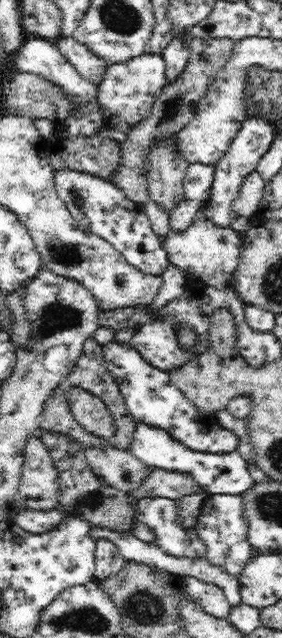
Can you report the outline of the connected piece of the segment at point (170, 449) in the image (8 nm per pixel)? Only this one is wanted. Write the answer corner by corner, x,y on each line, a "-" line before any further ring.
144,422
137,424
137,429
132,435
133,440
129,445
129,450
140,461
152,469
160,468
190,474
199,487
209,492
211,496
216,494
238,495
238,493
244,493
255,483
250,476
246,460
240,456
238,451
216,454
199,452
172,437
167,429
149,427

